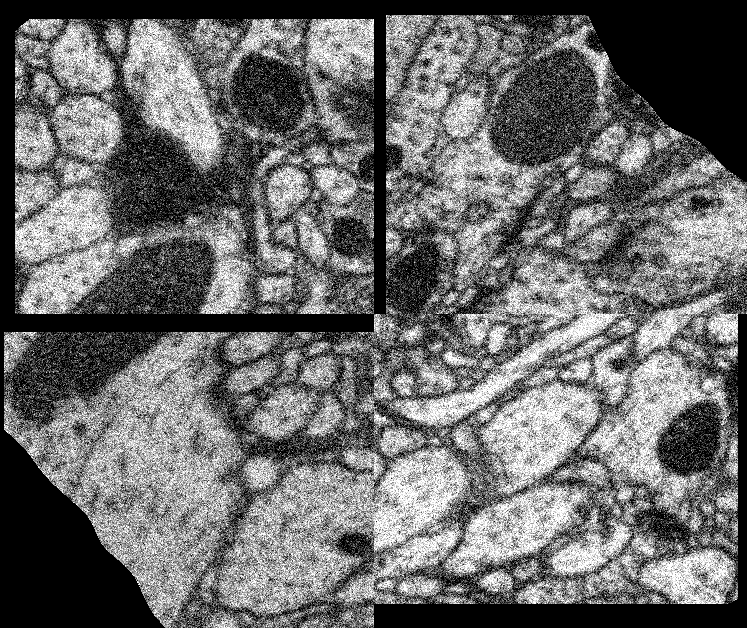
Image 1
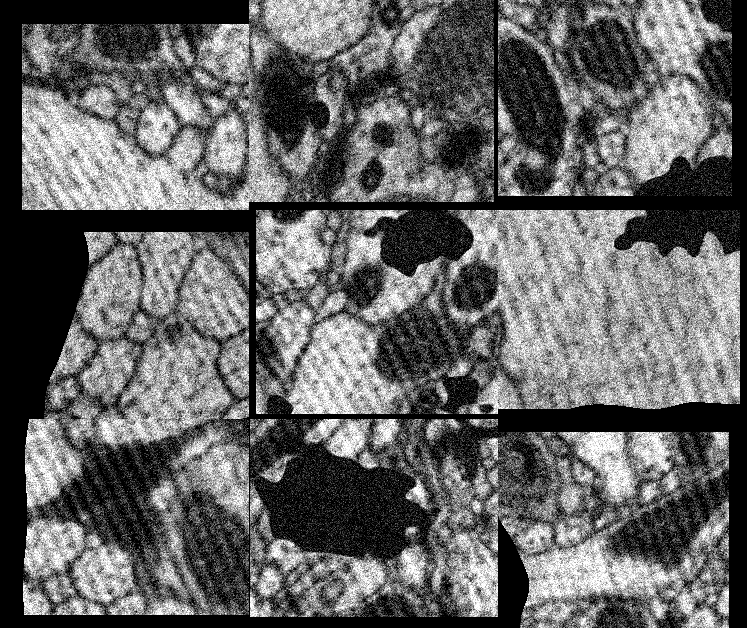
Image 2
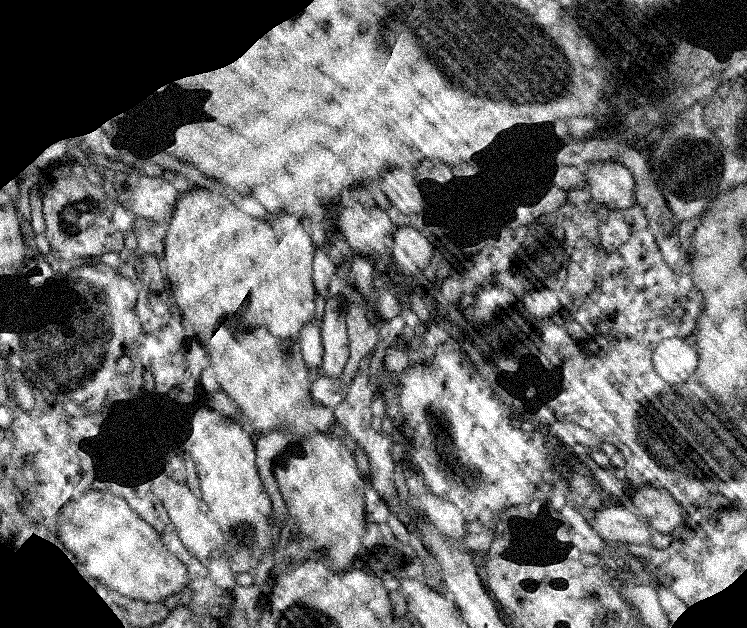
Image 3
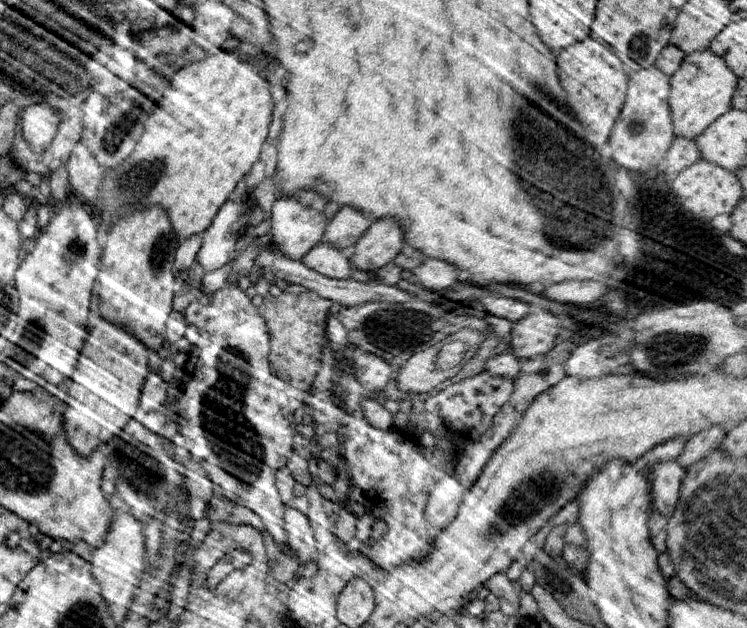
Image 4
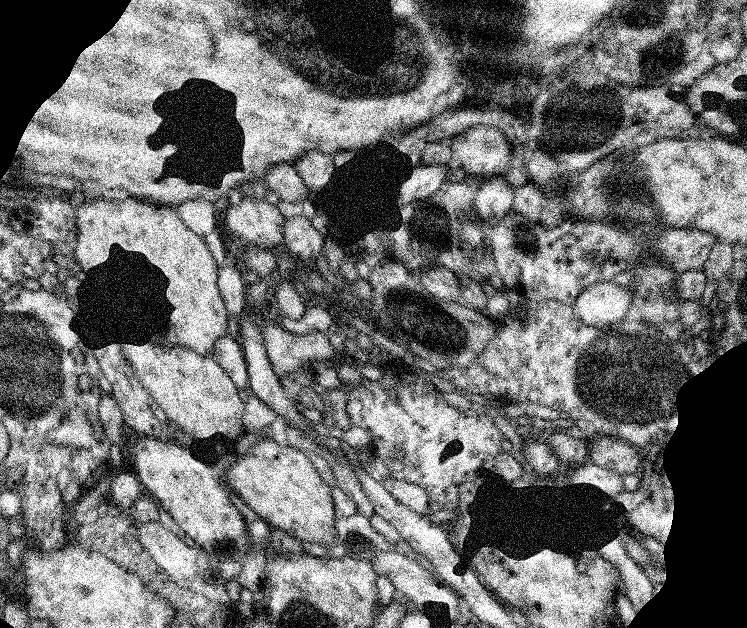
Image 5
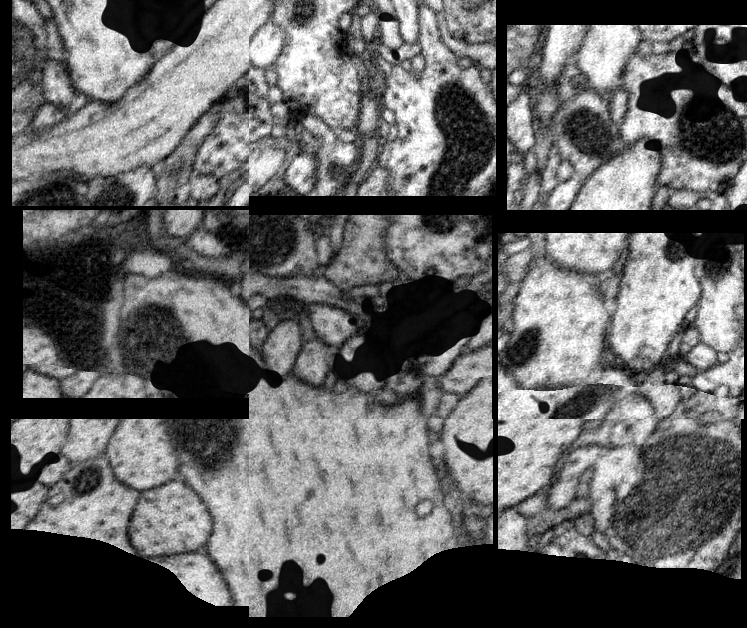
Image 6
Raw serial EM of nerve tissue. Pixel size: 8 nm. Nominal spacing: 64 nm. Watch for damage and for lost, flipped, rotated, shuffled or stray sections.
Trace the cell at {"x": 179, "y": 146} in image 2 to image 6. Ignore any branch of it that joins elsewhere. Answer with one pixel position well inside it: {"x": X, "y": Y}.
{"x": 315, "y": 365}

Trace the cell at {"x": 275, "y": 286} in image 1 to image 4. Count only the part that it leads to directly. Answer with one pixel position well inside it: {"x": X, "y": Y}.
{"x": 436, "y": 274}

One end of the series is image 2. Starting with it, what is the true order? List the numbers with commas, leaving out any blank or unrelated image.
2, 4, 6, 3, 5, 1

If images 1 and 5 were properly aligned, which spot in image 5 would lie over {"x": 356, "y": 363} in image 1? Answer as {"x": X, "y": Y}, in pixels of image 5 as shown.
{"x": 313, "y": 267}

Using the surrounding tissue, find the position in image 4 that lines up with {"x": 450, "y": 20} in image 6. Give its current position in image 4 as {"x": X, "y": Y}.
{"x": 255, "y": 542}

